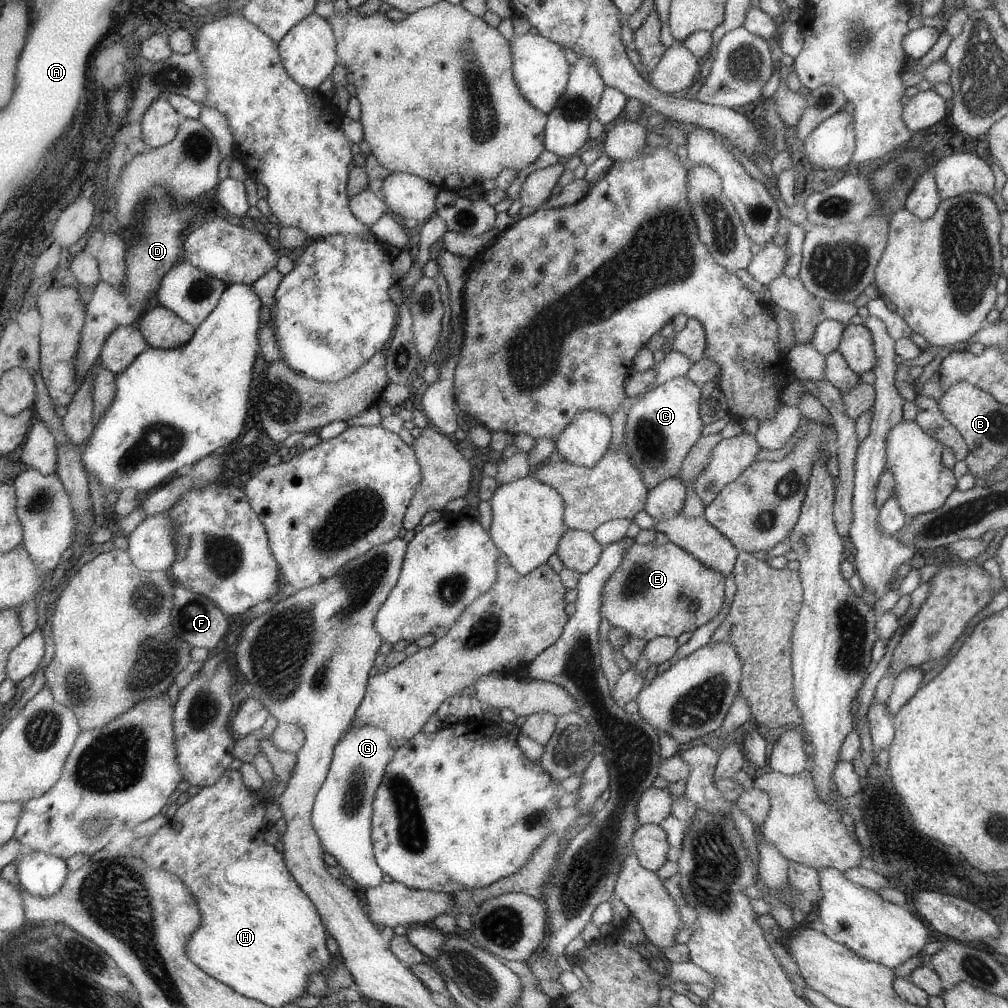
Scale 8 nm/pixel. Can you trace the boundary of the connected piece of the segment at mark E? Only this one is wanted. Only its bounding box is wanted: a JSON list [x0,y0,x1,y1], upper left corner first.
[600,541,723,641]

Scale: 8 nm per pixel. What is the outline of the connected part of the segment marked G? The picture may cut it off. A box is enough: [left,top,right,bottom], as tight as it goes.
[312,725,398,890]

